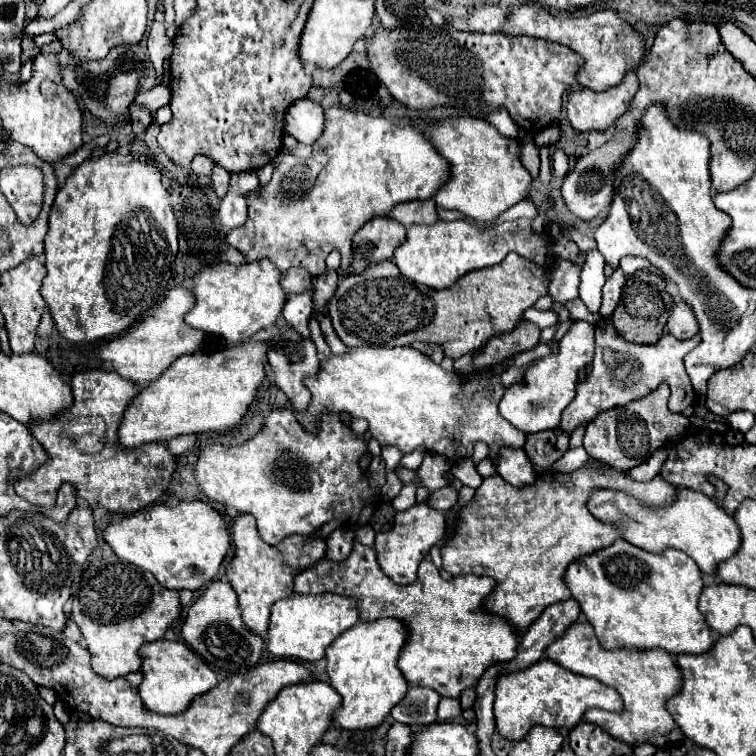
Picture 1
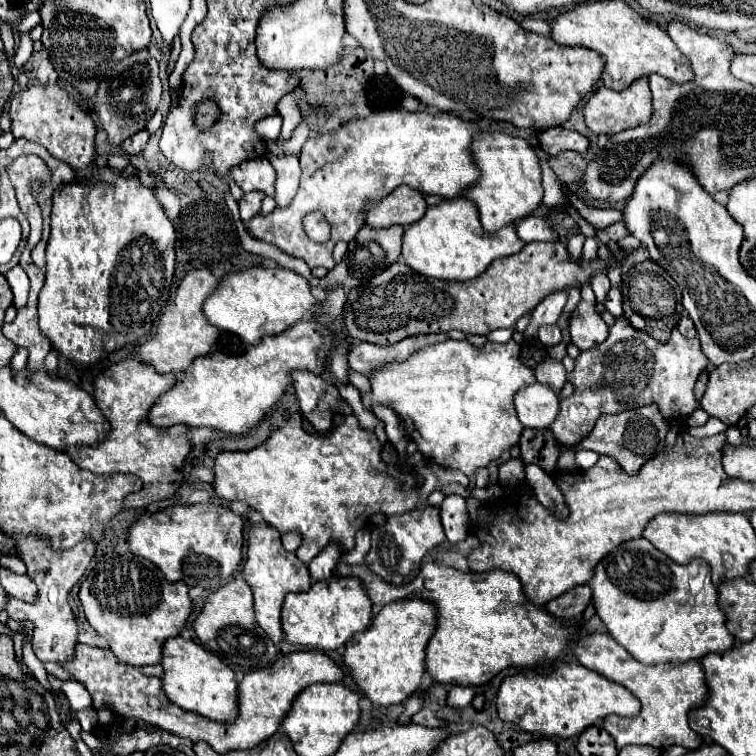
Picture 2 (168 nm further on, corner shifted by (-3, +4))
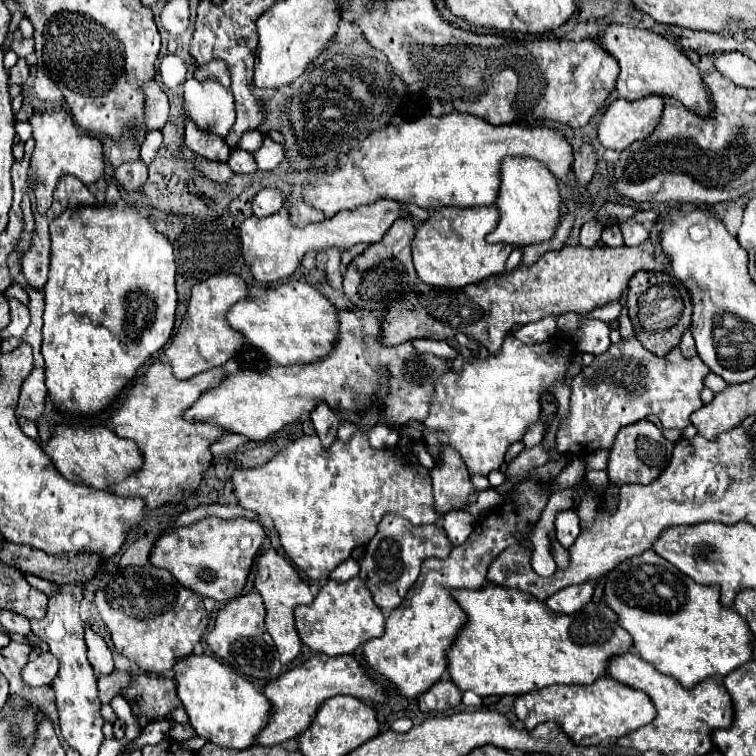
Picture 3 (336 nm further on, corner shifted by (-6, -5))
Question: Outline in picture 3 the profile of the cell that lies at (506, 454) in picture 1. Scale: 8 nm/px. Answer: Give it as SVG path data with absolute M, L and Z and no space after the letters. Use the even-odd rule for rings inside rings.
M560 510L556 514L554 526L556 526L556 538L564 548L572 546L580 534L580 520L576 516L576 510Z

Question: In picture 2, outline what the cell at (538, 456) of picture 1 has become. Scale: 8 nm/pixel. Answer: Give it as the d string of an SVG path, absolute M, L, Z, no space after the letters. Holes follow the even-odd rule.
M523 429L521 441L521 459L529 463L537 463L541 469L551 473L557 467L557 457L559 457L559 445L553 439L551 431L533 431L533 429Z

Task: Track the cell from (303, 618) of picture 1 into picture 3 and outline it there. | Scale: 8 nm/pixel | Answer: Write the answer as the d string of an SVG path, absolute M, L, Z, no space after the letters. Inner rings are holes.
M358 576L348 582L324 582L312 604L302 604L294 610L294 618L302 644L314 652L324 652L328 656L352 654L358 646L384 632L384 616L374 604L370 590Z

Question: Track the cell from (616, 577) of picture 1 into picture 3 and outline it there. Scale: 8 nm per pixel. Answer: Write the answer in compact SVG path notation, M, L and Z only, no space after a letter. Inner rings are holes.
M654 550L618 564L604 584L604 600L618 614L618 624L632 636L634 650L660 674L680 680L684 688L708 676L726 676L752 658L752 634L732 608L720 604L720 586L690 580Z

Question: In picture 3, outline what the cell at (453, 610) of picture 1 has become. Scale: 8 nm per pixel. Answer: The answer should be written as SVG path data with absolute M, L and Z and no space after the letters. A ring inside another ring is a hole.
M486 584L480 590L456 588L450 590L458 606L466 614L466 624L446 650L450 680L462 690L472 690L478 696L492 694L526 694L554 684L592 684L604 674L606 662L614 654L622 654L632 646L630 634L620 628L616 614L606 604L588 604L576 614L556 614L534 596L508 586Z

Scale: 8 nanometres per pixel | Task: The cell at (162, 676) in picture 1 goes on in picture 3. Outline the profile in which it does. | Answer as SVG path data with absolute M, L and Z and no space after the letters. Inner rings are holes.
M190 654L186 658L178 658L174 664L174 680L176 694L182 700L182 706L194 726L196 734L214 742L218 746L244 750L252 746L258 730L266 726L266 718L270 716L270 702L266 696L252 686L252 682L244 680L230 666L218 662L206 654Z

